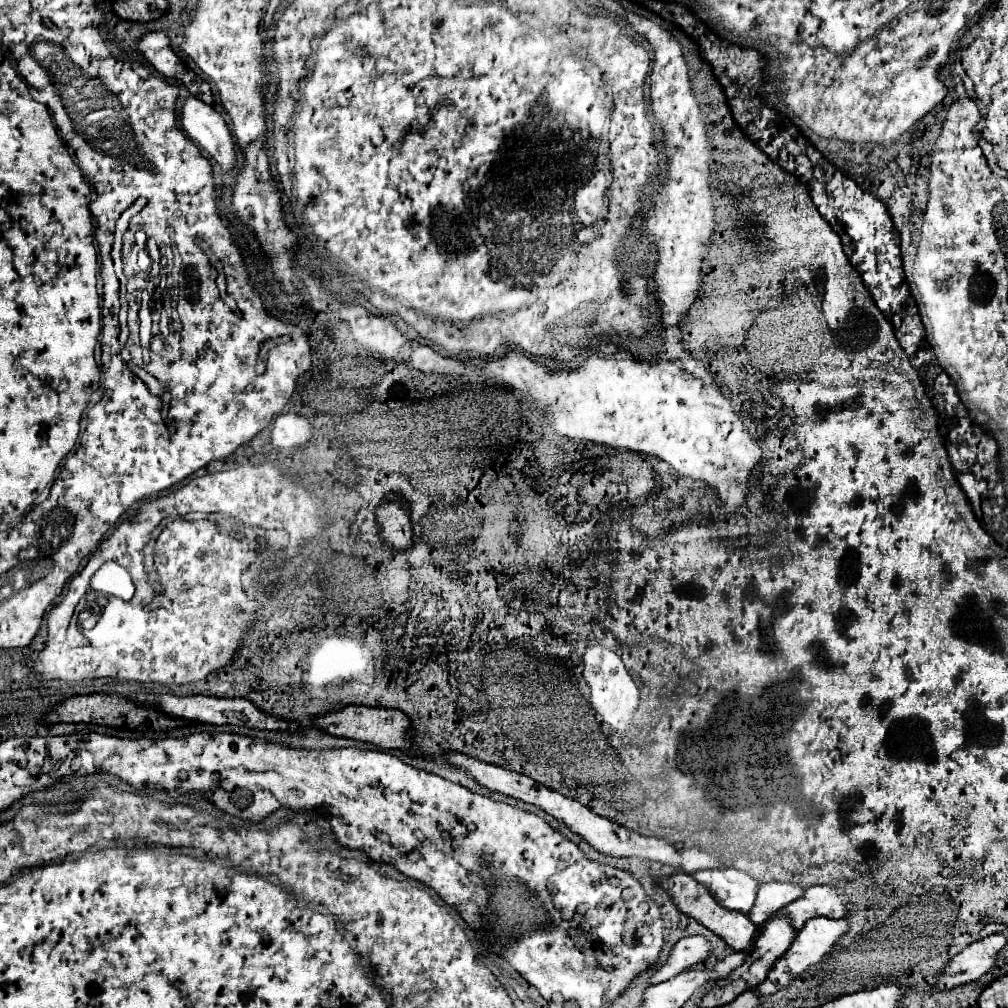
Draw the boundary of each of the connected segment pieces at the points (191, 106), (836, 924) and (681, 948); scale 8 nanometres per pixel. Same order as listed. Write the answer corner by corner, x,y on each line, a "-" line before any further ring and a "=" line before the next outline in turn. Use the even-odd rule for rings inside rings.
186,97
180,111
180,125
182,131
204,147
224,169
234,165
234,141
222,115
212,105
196,97
=
814,917
812,921
808,921
796,935
796,941
792,941
792,949
788,949
788,953
784,953
784,957
780,957
780,961
776,961
776,965
772,965
772,973
768,973
768,981
764,981
764,985
758,985
760,993
764,995
774,995
780,989
788,987
796,977
800,977
804,971
808,971
810,967
818,965
824,961
824,957
834,949
834,945
838,943
838,939
842,939
848,933
848,919
828,919
828,917
=
702,935
684,937
674,945
668,961
650,977
650,983
668,981
670,977
674,977
674,975
702,963
704,959
710,957
710,953
712,953
712,945

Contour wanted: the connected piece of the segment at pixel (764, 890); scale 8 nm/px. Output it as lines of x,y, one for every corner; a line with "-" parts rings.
778,881
762,883
756,895
756,905
752,907
752,913
748,913
748,917
752,917
752,921
756,921
756,925
762,927
762,923
768,921
772,913
784,909
802,895
804,887
794,883
778,883

